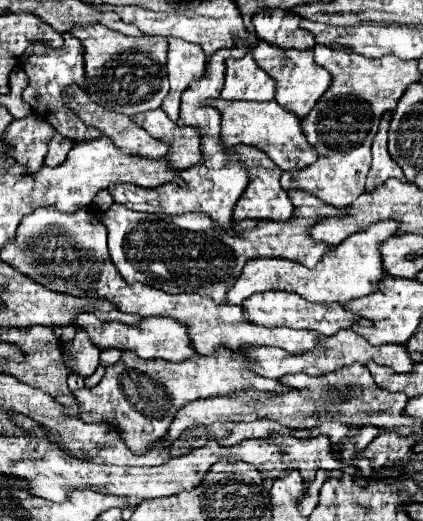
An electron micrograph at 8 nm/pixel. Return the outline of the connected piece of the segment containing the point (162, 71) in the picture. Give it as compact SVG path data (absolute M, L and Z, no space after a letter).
M102 24L70 28L68 32L76 36L84 46L84 70L88 78L86 92L96 104L128 116L160 108L164 96L168 94L164 50L140 52L140 38L130 38L120 32L112 32Z

